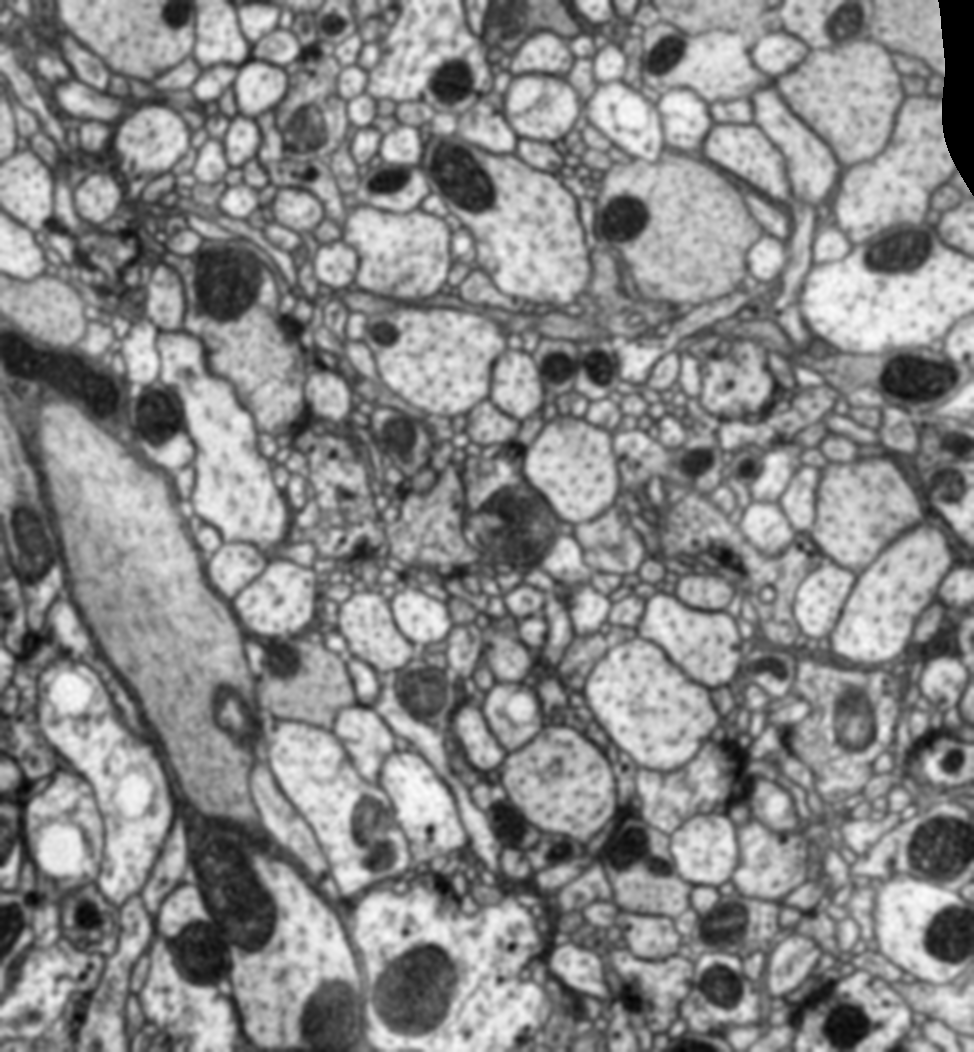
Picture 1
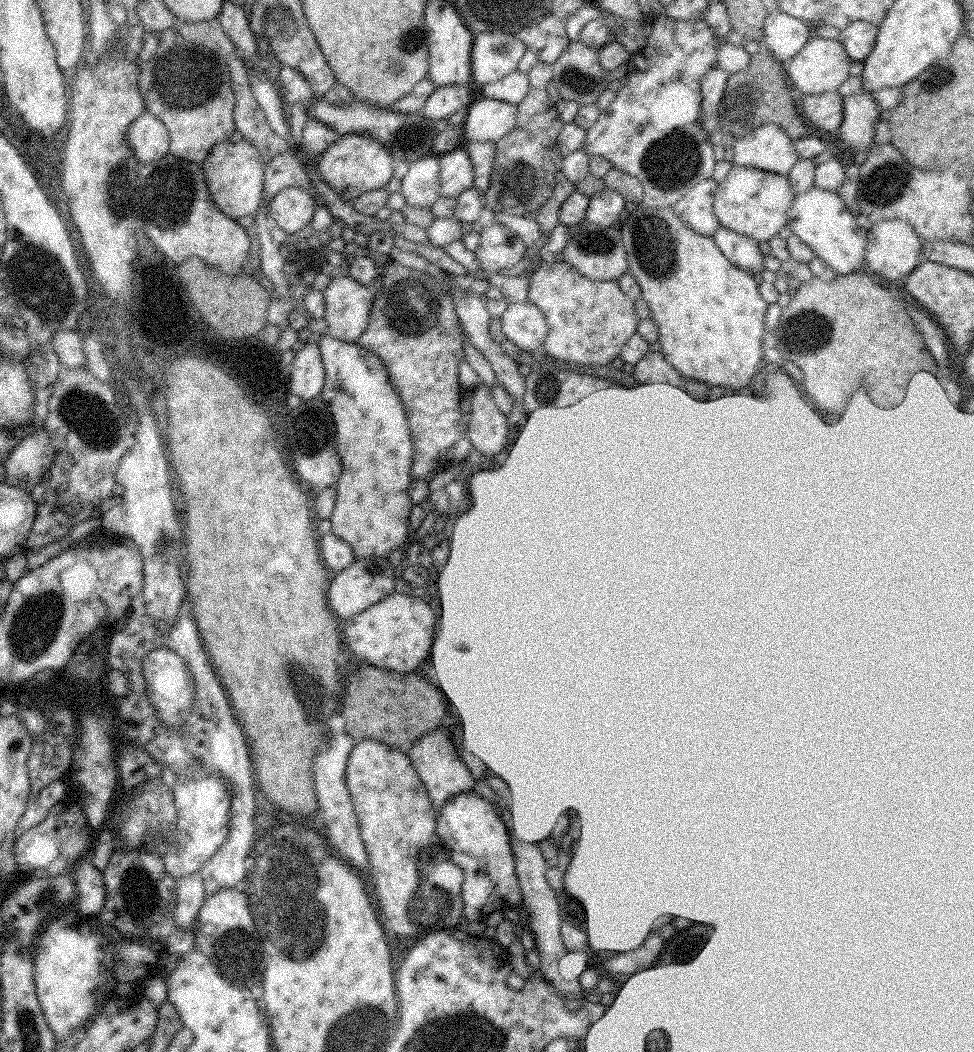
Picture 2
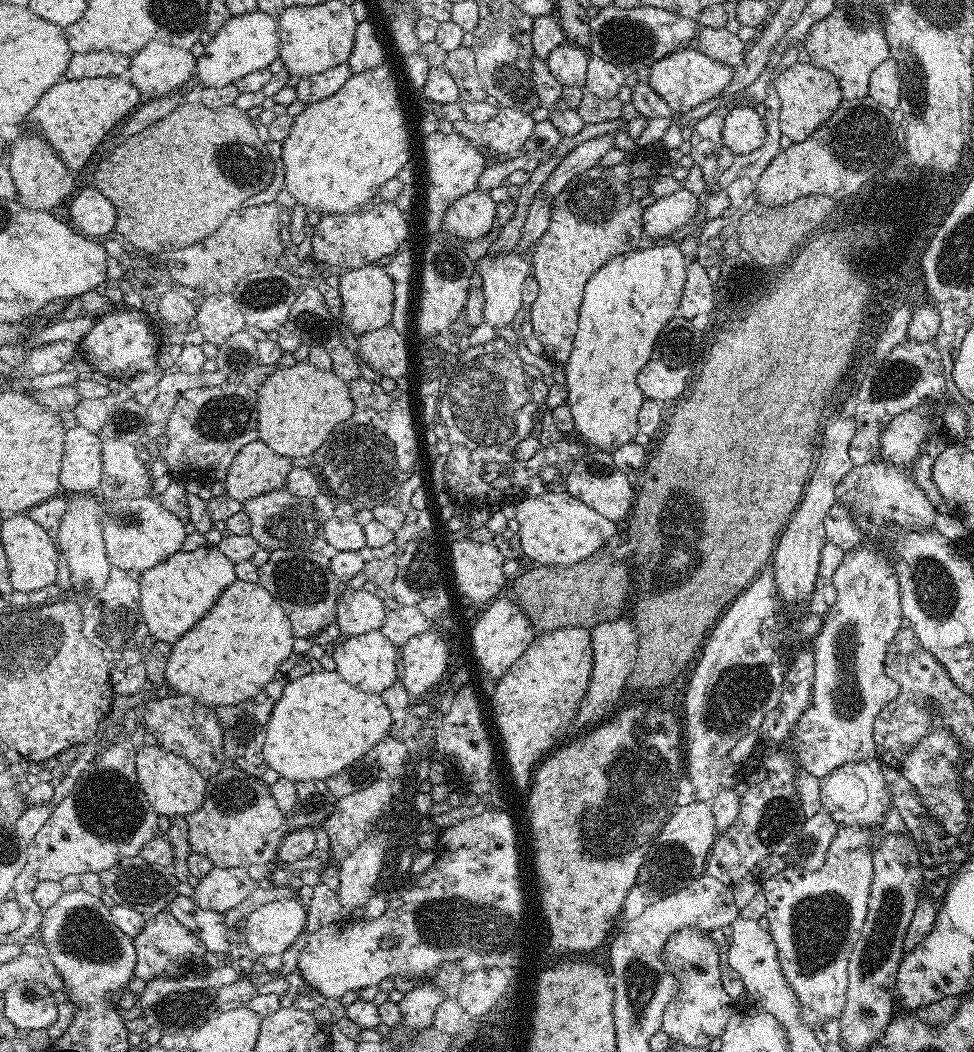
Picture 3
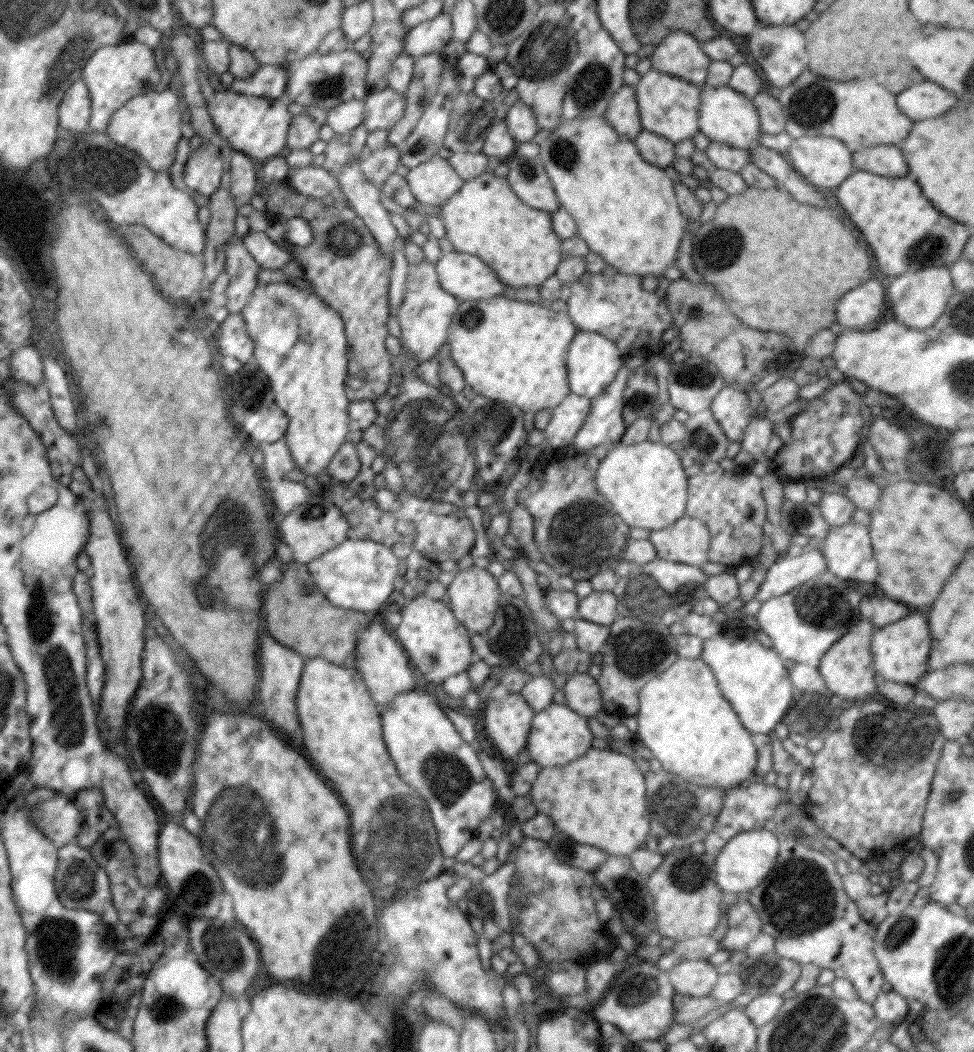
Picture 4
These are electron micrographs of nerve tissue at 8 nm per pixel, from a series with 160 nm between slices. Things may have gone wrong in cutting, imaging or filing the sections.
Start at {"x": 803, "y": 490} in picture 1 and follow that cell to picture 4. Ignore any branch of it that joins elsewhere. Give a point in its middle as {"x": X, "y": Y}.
{"x": 847, "y": 549}

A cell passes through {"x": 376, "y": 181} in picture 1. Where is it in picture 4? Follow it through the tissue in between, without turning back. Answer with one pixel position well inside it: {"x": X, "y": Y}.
{"x": 527, "y": 177}

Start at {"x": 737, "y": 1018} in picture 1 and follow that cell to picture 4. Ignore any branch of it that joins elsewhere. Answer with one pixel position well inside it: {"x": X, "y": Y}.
{"x": 733, "y": 1035}

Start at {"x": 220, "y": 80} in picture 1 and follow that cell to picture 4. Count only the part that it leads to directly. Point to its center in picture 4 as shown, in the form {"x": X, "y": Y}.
{"x": 358, "y": 20}

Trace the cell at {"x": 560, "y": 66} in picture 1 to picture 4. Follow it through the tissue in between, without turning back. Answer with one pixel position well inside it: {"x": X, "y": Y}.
{"x": 679, "y": 55}

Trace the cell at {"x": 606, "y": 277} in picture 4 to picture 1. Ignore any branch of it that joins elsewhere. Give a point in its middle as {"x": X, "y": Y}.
{"x": 478, "y": 288}

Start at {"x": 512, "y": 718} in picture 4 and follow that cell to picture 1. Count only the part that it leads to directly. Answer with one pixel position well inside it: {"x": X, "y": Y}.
{"x": 482, "y": 752}

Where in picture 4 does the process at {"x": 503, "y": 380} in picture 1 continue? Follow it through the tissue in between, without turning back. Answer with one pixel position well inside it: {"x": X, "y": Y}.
{"x": 593, "y": 361}

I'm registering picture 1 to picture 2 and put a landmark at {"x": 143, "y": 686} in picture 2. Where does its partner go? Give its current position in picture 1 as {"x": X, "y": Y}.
{"x": 41, "y": 701}

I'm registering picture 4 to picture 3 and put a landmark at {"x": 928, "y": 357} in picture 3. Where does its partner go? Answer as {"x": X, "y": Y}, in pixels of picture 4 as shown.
{"x": 9, "y": 380}

